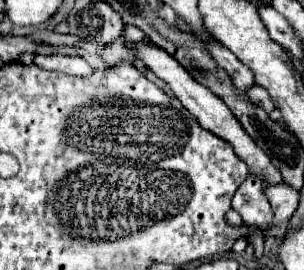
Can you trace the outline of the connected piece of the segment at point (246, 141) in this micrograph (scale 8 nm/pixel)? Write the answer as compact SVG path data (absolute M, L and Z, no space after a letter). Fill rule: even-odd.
M144 41L134 43L134 47L138 51L138 57L144 61L144 65L148 69L152 69L160 79L164 79L172 87L172 91L178 97L178 101L198 119L198 123L204 125L204 129L214 131L218 137L224 137L224 141L228 141L234 147L236 155L250 167L250 173L260 175L268 185L274 185L274 183L282 181L280 171L276 171L276 167L272 167L270 159L260 151L260 147L256 147L256 143L252 141L252 137L240 127L240 123L234 119L232 111L224 105L224 101L220 101L204 85L196 83L196 79L192 79L192 75L188 75L188 71L184 71L184 67L180 67L180 63L176 63L176 59L172 59L172 55L168 55L164 49L160 49L160 47L152 45L152 43L144 43Z

